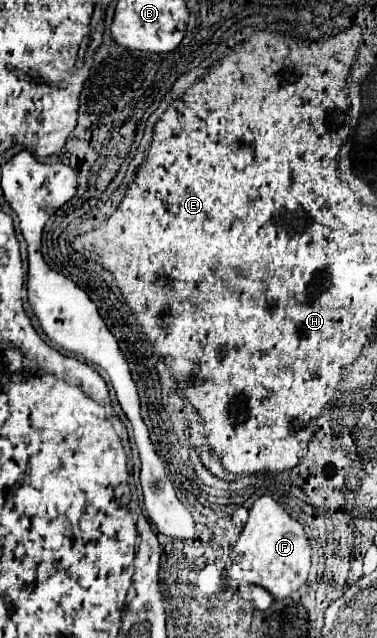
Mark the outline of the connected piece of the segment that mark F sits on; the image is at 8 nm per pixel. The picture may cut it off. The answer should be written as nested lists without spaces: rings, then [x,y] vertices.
[[[259,497],[249,509],[249,521],[231,551],[231,579],[237,583],[259,585],[275,599],[285,599],[307,581],[309,567],[311,547],[301,523],[271,497]]]

